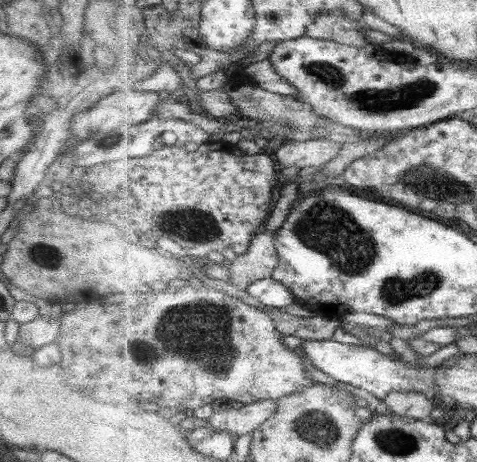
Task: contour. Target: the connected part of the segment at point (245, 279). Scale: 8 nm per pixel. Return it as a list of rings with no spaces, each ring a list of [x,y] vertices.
[[[261,229],[253,238],[247,254],[238,255],[225,266],[230,272],[227,281],[243,290],[257,280],[273,277],[275,268],[279,266],[275,231],[264,232]]]

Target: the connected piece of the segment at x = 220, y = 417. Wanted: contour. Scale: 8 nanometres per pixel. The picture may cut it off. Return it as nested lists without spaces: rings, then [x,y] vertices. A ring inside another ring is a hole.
[[[265,400],[253,402],[240,409],[216,411],[207,420],[207,426],[215,429],[216,432],[227,432],[234,438],[241,435],[253,434],[269,418],[272,418],[279,409],[279,404],[275,400]]]

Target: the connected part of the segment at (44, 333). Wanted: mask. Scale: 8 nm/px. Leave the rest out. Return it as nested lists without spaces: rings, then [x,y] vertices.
[[[39,314],[37,318],[19,325],[17,337],[19,337],[19,343],[23,342],[23,346],[27,344],[36,349],[41,348],[43,344],[53,342],[57,332],[59,332],[59,316],[47,318]]]

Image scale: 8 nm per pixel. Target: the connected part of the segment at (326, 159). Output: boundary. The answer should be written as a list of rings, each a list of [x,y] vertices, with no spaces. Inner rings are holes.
[[[311,138],[308,141],[286,141],[275,152],[275,158],[281,166],[296,165],[299,168],[305,166],[327,165],[339,156],[343,150],[343,143],[333,140]]]

